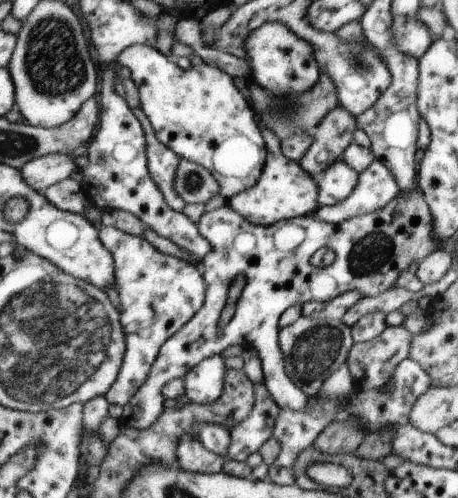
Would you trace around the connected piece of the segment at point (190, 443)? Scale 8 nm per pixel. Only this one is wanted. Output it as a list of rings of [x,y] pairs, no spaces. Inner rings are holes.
[[[191,434],[182,436],[177,448],[177,464],[187,472],[215,474],[224,470],[225,457],[211,452],[198,438]]]

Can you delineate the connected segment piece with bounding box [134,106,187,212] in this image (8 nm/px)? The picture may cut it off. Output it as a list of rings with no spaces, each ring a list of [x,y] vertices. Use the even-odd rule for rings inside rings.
[[[139,106],[134,113],[139,122],[143,125],[146,134],[146,152],[148,156],[148,166],[151,178],[159,186],[165,200],[173,210],[183,212],[187,202],[175,192],[175,183],[177,180],[177,170],[181,164],[180,156],[173,152],[166,144],[163,144],[156,135],[156,129],[153,128],[152,121],[149,120],[144,109]]]

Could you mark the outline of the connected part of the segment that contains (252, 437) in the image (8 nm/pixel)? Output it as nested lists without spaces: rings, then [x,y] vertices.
[[[265,383],[254,386],[256,403],[252,414],[230,430],[232,442],[227,454],[231,460],[245,461],[253,453],[259,453],[273,431],[277,411],[274,399]]]

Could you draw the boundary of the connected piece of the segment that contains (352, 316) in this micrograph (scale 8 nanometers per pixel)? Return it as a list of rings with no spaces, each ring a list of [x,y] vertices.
[[[399,286],[389,287],[387,291],[381,292],[380,295],[372,297],[361,297],[353,308],[347,311],[343,321],[347,326],[353,328],[353,324],[363,316],[363,314],[373,314],[373,312],[383,312],[387,314],[397,310],[403,303],[416,300],[420,294],[407,292]]]

